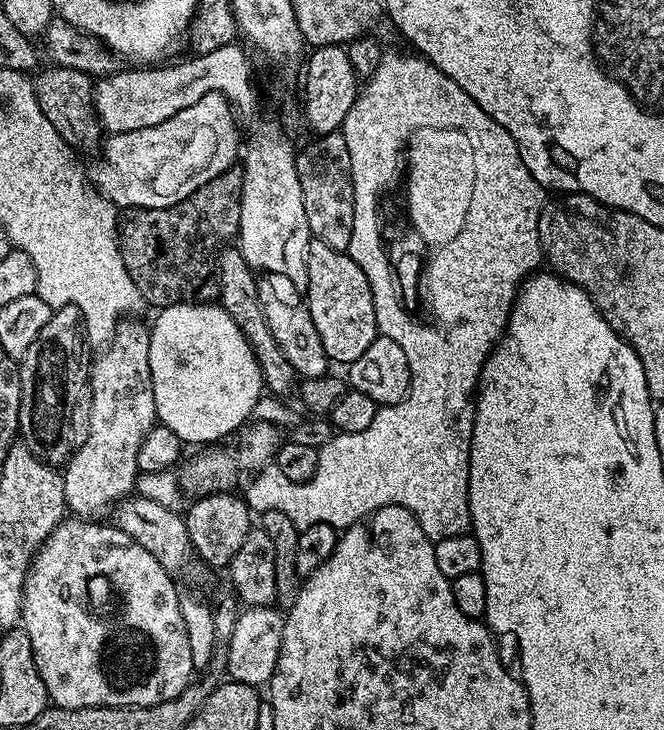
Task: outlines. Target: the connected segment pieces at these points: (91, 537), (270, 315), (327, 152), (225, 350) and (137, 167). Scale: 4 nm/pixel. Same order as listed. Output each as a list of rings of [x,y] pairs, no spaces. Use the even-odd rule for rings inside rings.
[[[65,518],[60,521],[60,525],[51,532],[46,538],[43,546],[36,551],[36,558],[33,560],[28,577],[24,583],[24,601],[22,602],[22,627],[26,630],[26,634],[30,634],[30,646],[34,650],[34,662],[38,666],[38,674],[42,674],[42,682],[48,691],[49,701],[58,708],[89,708],[90,706],[130,706],[131,708],[149,708],[158,702],[166,702],[170,698],[178,698],[178,694],[182,694],[182,690],[187,688],[193,679],[194,669],[192,659],[190,658],[190,638],[186,638],[186,622],[182,622],[182,610],[180,609],[181,593],[176,592],[177,581],[172,573],[162,570],[162,566],[158,562],[158,558],[154,558],[154,554],[150,554],[150,550],[142,550],[142,546],[138,546],[138,542],[134,538],[130,538],[126,534],[122,534],[122,530],[118,530],[115,526],[108,522],[89,522],[84,518]]]
[[[263,273],[258,278],[258,282],[259,302],[265,315],[266,326],[269,327],[278,346],[281,347],[287,362],[293,366],[301,379],[327,375],[330,361],[308,309],[304,307],[301,291],[284,274]]]
[[[343,131],[316,136],[313,144],[296,153],[298,182],[302,182],[302,200],[306,205],[306,222],[311,239],[326,242],[334,250],[347,252],[350,230],[354,230],[354,182],[350,170],[350,150]]]
[[[216,302],[175,304],[159,309],[155,315],[156,321],[150,324],[150,374],[157,421],[174,430],[185,445],[212,446],[231,432],[239,433],[253,419],[252,411],[265,386],[258,358],[254,358],[254,350],[242,330],[238,330],[234,318]]]
[[[211,92],[194,106],[186,106],[186,110],[178,110],[174,118],[166,118],[166,122],[158,122],[158,126],[146,126],[142,130],[117,132],[103,141],[104,153],[100,161],[90,168],[90,180],[97,192],[101,192],[117,209],[130,208],[165,208],[174,206],[186,198],[194,190],[198,190],[206,182],[218,178],[227,168],[233,167],[232,160],[241,155],[240,132],[236,129],[237,113],[221,92]]]

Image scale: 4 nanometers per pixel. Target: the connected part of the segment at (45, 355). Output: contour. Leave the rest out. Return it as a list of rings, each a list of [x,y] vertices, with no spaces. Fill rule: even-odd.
[[[69,304],[53,311],[34,346],[19,361],[20,427],[19,439],[46,464],[60,466],[73,451],[70,442],[70,414],[90,384],[90,351],[80,312]]]

